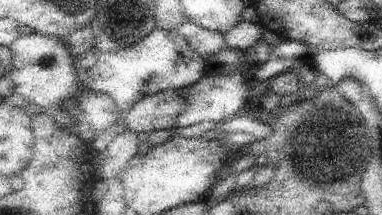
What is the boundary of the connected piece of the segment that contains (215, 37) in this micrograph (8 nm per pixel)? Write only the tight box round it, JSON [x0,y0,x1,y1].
[178,21,227,63]

